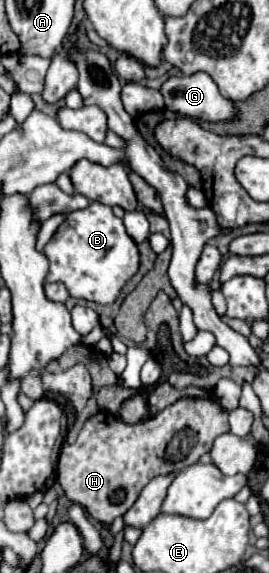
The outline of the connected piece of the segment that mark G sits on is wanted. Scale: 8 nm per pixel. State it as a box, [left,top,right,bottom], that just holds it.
[159,71,237,121]

